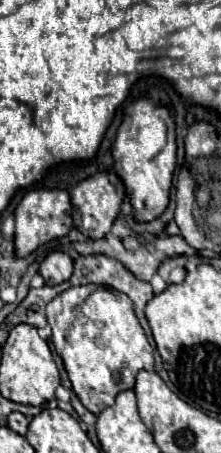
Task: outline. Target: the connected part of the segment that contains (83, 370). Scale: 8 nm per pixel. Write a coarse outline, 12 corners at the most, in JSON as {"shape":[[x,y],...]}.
{"shape":[[67,288],[47,322],[93,414],[153,370],[123,292]]}

